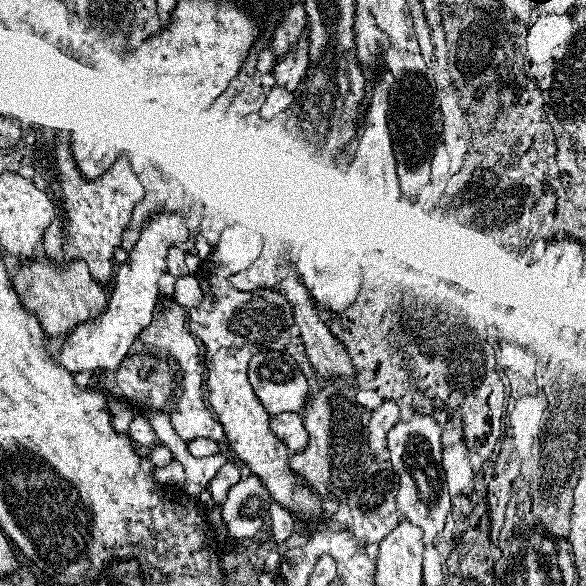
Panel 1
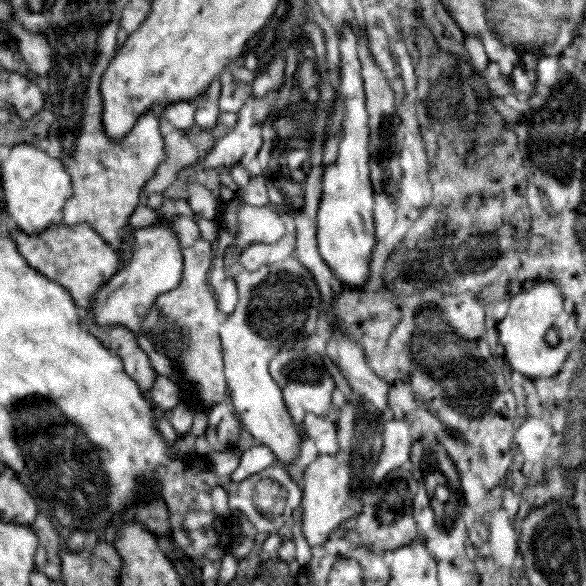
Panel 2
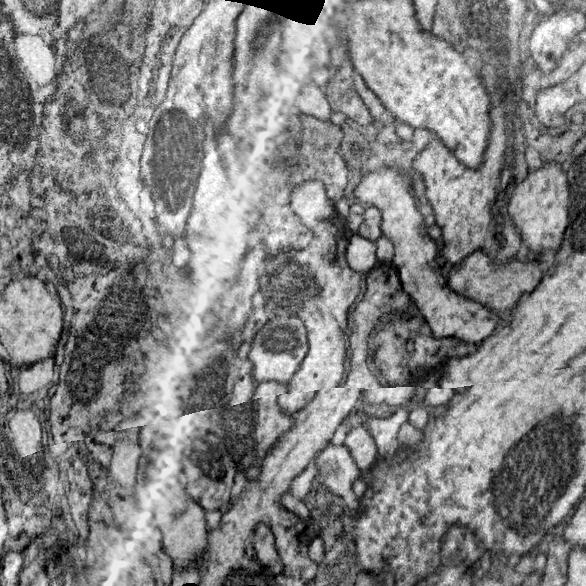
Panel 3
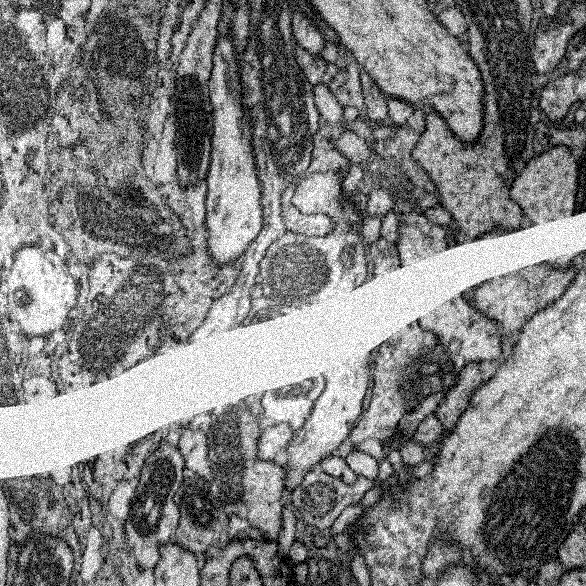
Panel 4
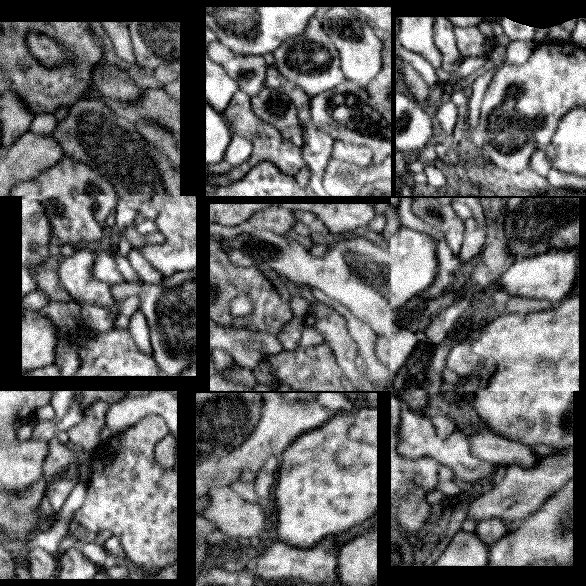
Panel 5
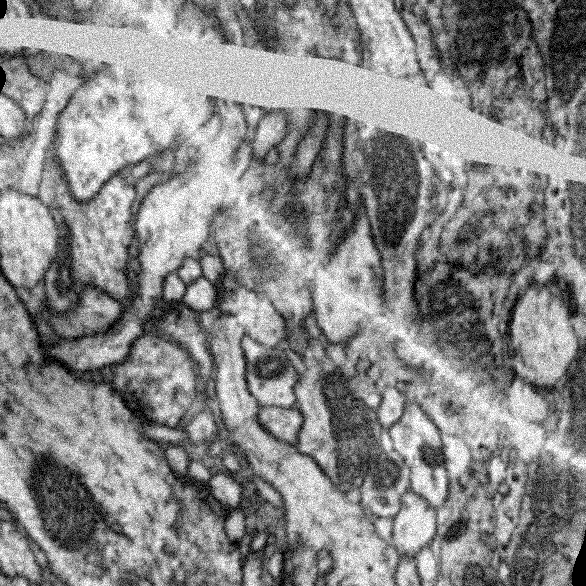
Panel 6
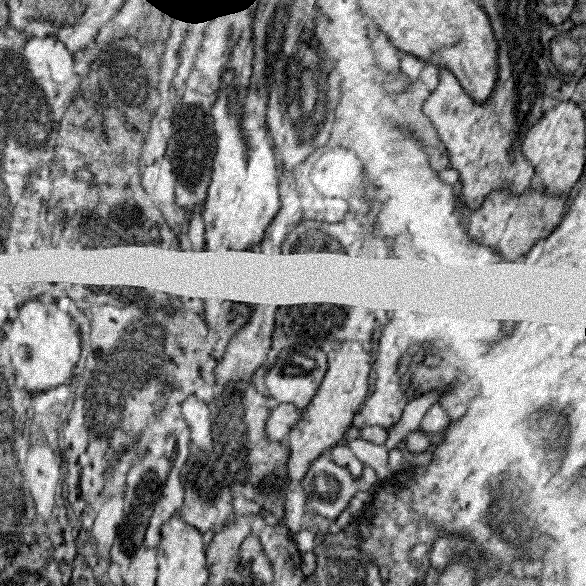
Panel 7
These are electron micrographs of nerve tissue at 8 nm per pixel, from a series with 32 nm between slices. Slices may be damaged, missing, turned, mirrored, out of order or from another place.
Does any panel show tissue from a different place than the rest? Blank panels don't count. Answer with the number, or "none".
5

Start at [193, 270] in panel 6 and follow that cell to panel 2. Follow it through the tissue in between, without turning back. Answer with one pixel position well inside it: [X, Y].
[201, 201]

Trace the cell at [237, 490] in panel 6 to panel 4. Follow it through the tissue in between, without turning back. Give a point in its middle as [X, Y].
[335, 465]

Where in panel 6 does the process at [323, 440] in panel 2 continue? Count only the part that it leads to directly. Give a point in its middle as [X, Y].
[284, 423]

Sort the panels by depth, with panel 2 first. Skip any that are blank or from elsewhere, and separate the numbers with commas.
2, 4, 7, 1, 3, 6

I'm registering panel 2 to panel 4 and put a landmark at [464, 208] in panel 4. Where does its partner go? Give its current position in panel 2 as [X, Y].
[118, 210]

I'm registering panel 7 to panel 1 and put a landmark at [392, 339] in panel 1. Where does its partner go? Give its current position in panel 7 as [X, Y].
[170, 366]

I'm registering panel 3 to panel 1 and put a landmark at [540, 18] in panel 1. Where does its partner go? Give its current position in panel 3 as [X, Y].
[42, 42]

